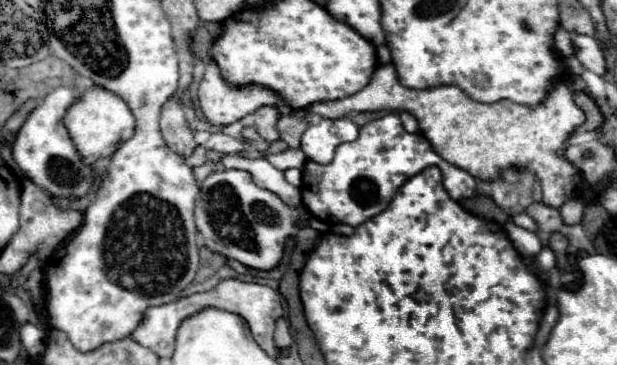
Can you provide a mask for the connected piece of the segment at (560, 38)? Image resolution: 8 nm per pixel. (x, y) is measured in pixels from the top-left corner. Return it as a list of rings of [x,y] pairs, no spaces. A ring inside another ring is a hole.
[[[557,27],[557,33],[555,33],[555,51],[561,55],[561,57],[571,57],[575,53],[575,47],[573,47],[573,41],[571,41],[571,35],[567,31],[563,31],[563,27]]]

